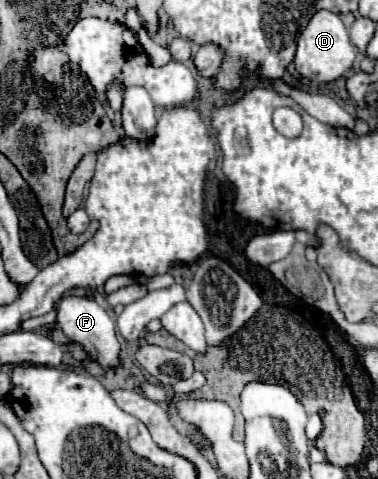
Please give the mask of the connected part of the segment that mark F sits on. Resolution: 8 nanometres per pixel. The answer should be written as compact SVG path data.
M65 297L65 299L57 301L57 323L59 323L61 331L65 333L65 337L71 339L73 343L83 345L87 357L91 361L95 361L99 367L103 367L103 369L119 367L121 343L117 339L115 321L107 315L107 311L97 301L87 299L87 297Z

